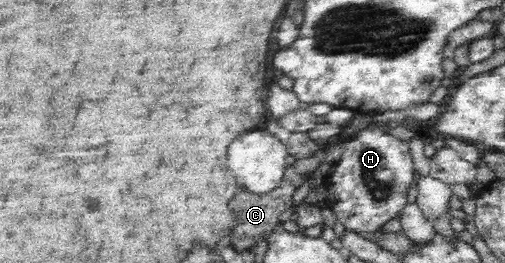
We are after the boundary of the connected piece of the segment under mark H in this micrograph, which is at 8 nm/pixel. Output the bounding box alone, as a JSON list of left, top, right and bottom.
[324,125,415,232]

